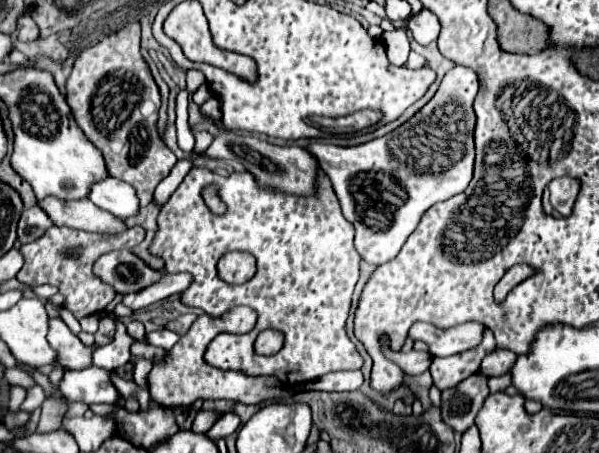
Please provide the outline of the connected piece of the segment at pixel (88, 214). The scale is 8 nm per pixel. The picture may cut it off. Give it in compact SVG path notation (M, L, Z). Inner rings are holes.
M50 197L50 199L38 201L38 207L42 207L46 215L50 215L52 223L58 227L84 229L92 233L122 233L126 229L126 225L120 219L94 207L90 199L62 203L62 199Z

